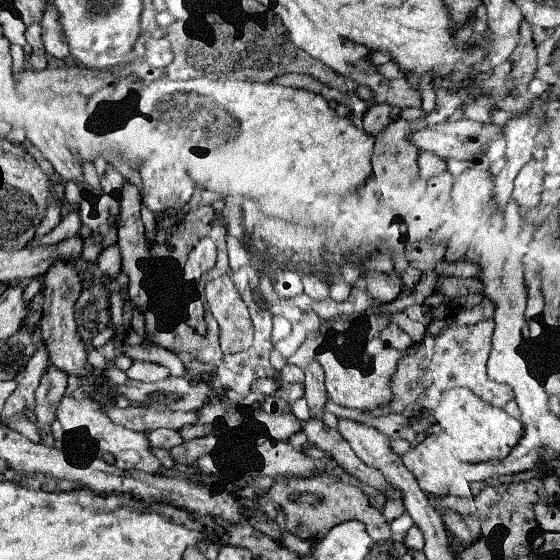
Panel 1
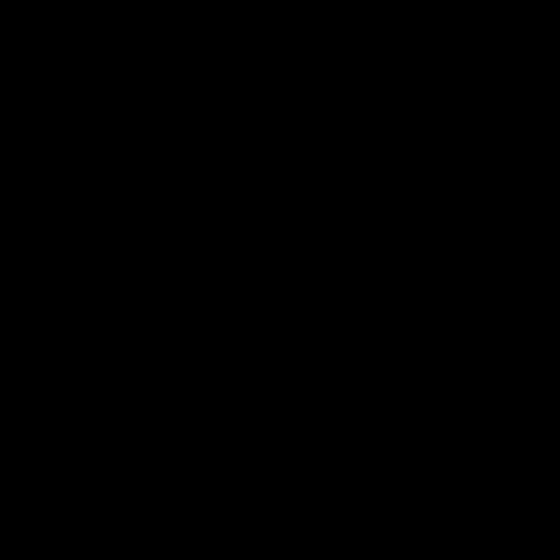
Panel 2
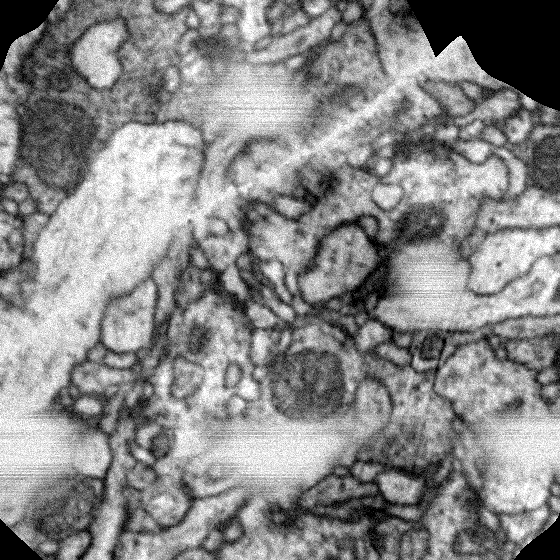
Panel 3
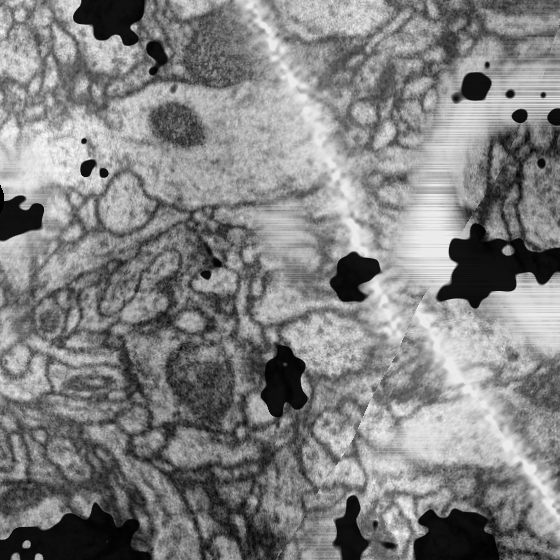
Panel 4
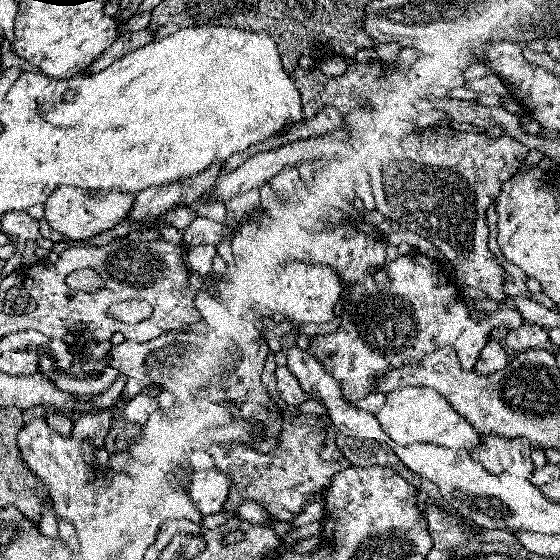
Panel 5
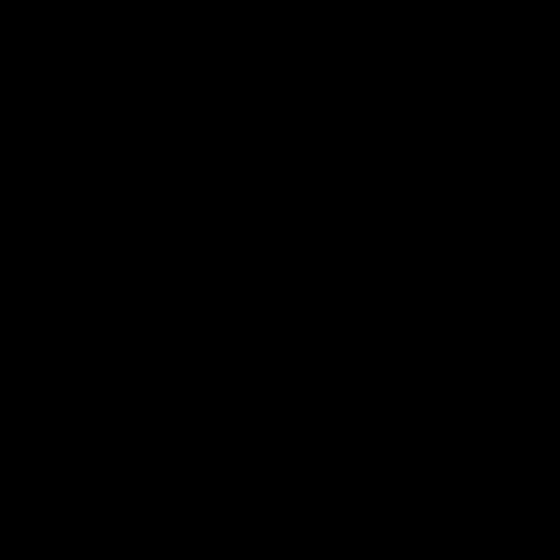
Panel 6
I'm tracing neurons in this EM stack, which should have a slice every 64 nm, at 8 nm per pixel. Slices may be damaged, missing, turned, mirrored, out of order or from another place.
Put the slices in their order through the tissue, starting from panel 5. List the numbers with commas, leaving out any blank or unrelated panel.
5, 3, 4, 1

